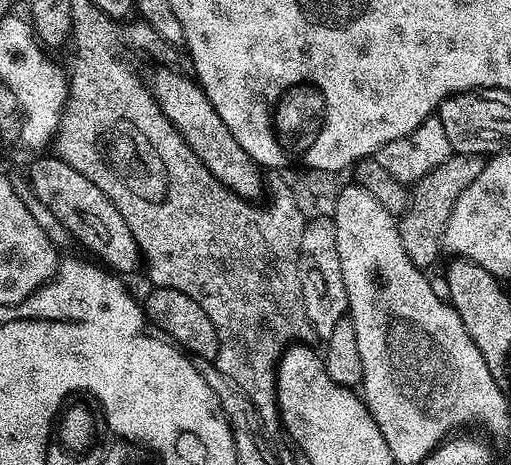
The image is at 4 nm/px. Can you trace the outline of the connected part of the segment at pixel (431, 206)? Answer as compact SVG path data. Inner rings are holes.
M452 154L448 160L441 162L441 166L429 170L425 178L410 185L407 208L403 211L403 215L398 217L399 233L401 234L401 246L405 246L405 254L409 254L409 258L418 268L430 269L430 264L438 258L439 252L441 253L443 230L447 225L449 214L457 198L461 198L461 194L465 194L473 178L481 174L484 163L482 156Z

